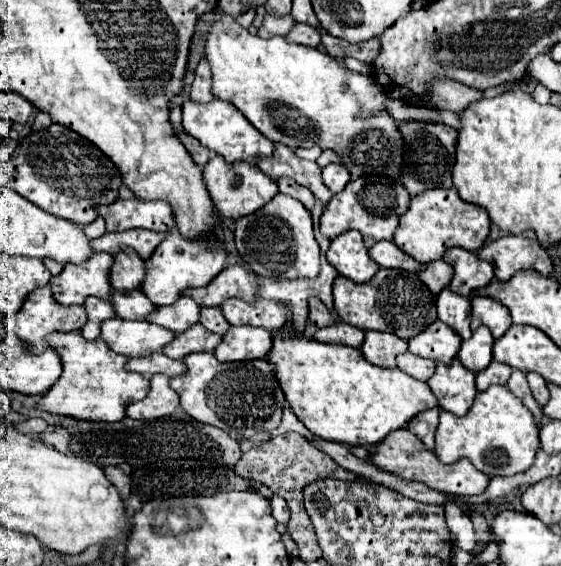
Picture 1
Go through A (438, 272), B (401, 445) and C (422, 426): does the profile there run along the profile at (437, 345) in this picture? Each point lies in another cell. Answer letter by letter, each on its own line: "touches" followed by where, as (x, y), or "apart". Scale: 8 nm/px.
A: apart
B: apart
C: apart

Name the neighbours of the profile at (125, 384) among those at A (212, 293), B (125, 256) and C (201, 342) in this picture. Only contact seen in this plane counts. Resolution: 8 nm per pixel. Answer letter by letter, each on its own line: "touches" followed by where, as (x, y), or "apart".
A: apart
B: apart
C: apart

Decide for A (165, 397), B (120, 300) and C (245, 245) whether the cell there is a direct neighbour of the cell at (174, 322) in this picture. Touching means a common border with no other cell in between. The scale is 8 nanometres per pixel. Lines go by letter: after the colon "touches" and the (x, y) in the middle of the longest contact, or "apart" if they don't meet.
A: apart
B: touches (150, 312)
C: apart

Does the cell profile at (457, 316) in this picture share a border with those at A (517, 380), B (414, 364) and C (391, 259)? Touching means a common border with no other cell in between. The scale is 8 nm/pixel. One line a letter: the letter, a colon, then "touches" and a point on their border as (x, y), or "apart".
A: apart
B: apart
C: apart

